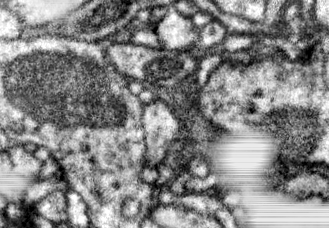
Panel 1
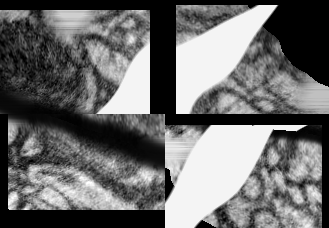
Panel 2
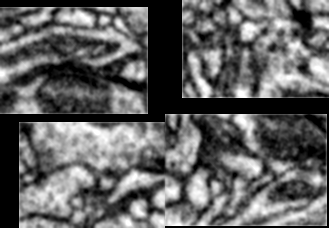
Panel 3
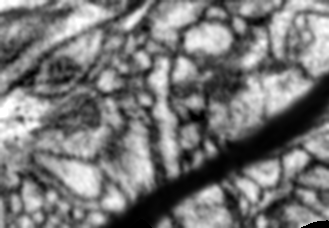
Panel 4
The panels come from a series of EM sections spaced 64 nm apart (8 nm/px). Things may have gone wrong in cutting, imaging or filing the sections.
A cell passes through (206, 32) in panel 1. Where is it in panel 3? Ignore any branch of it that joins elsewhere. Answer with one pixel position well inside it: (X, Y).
(138, 208)

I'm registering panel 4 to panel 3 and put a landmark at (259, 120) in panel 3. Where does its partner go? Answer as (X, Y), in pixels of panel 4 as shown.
(105, 123)

